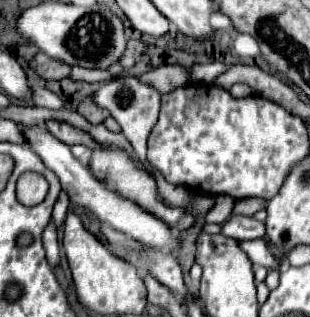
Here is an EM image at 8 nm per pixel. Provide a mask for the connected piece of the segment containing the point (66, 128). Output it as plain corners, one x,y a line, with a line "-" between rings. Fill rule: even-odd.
47,120
45,126
47,126
47,130
49,130
55,138
59,138
61,142
65,142
65,144
69,144
69,146
73,146
73,144
87,144
89,148
95,148
95,146
97,146
97,142
93,142
87,132
83,132
81,128
71,126
69,122

